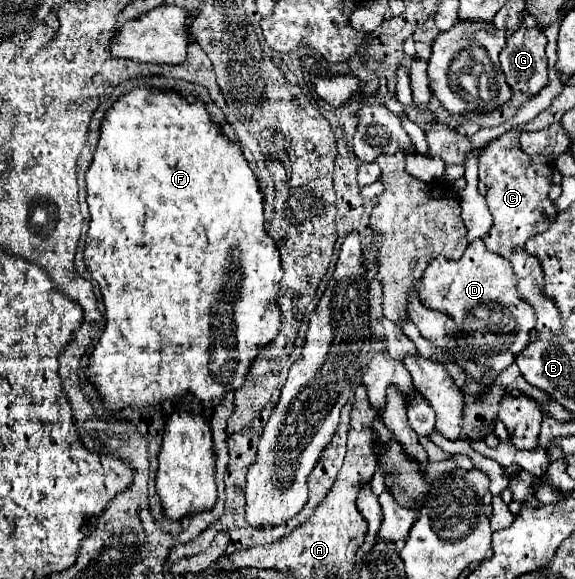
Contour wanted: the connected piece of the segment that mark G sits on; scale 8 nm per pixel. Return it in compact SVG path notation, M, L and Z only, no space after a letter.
M520 28L500 52L502 72L514 92L536 96L548 84L546 36L540 28Z

